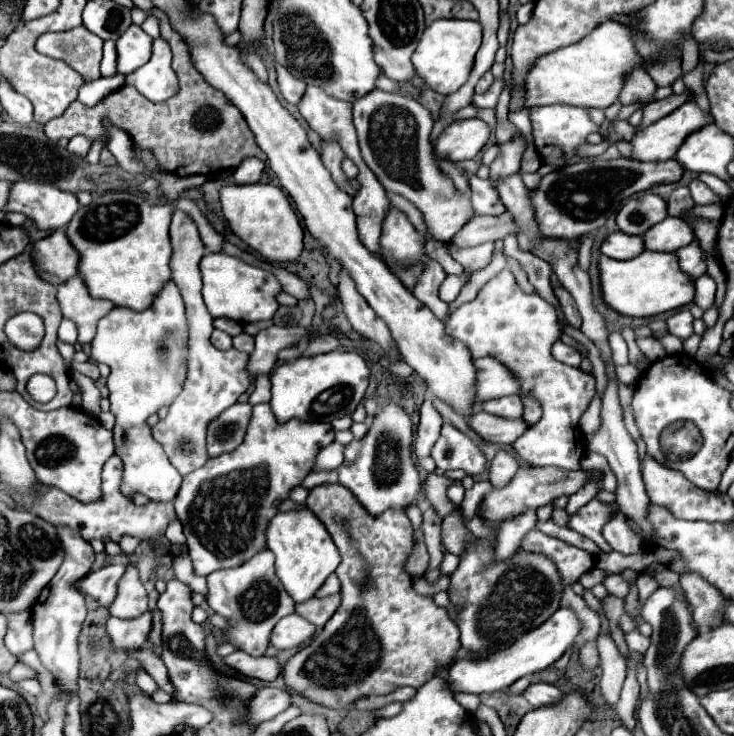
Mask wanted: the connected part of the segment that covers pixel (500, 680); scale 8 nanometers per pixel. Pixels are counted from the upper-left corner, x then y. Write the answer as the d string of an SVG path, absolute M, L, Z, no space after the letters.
M559 608L545 624L539 628L519 636L509 648L497 650L495 654L483 658L483 660L457 660L449 666L449 688L453 692L497 692L509 688L515 680L521 676L541 672L549 668L553 662L557 662L573 644L577 634L581 632L581 620L571 608Z

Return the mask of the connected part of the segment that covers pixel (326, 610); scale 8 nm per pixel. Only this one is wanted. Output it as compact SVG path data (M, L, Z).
M339 594L329 596L329 598L311 598L303 604L297 604L295 612L303 616L305 620L309 620L311 624L315 624L317 630L321 630L327 624L327 620L335 614L335 610L339 608L339 602L341 602Z

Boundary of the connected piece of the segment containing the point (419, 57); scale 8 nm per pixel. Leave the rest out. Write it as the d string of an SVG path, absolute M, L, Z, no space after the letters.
M435 20L429 28L425 28L417 50L413 52L415 76L423 80L423 84L443 96L457 92L475 60L475 52L481 46L481 24L473 20Z

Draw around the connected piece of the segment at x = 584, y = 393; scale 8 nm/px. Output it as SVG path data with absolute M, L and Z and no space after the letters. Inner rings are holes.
M505 268L491 278L475 300L461 304L449 318L447 334L461 340L473 358L493 356L503 362L521 382L521 394L535 394L543 406L543 416L533 424L513 448L531 466L557 466L575 470L575 458L583 458L585 440L579 432L579 418L595 394L595 378L579 368L565 366L551 356L551 346L561 336L555 308L537 294L525 294L515 276Z

